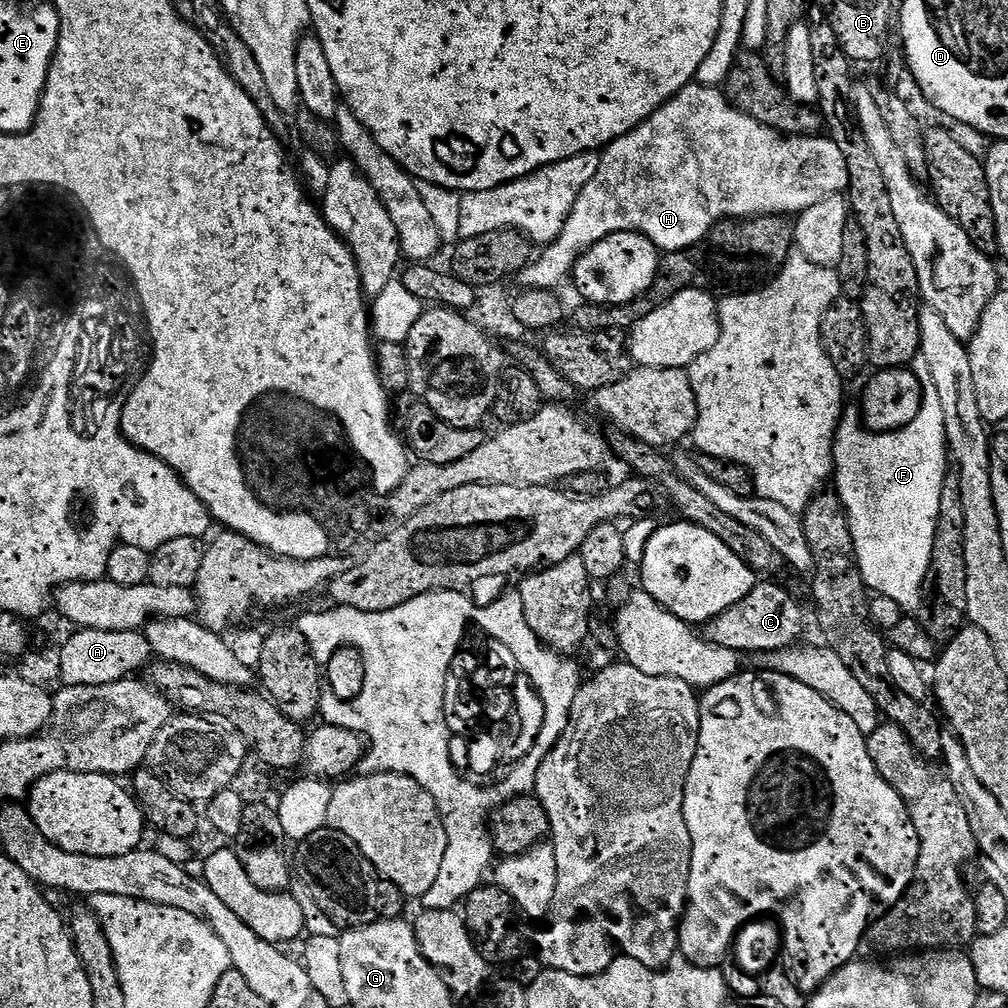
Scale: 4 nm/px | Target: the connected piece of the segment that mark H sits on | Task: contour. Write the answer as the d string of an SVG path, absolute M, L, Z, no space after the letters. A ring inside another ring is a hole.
M695 82L685 86L674 99L665 102L657 112L650 114L650 118L646 118L637 128L622 134L622 138L618 138L608 145L599 153L599 158L598 174L594 174L594 178L590 178L590 182L586 182L582 194L578 194L578 202L574 202L574 210L568 215L564 229L560 231L558 238L547 245L541 251L544 253L541 256L539 253L532 263L520 273L518 280L519 283L524 283L522 285L525 289L559 289L559 284L571 277L572 268L578 262L580 253L587 252L589 248L592 248L598 242L602 242L602 238L606 238L615 232L640 232L646 238L650 238L650 242L654 242L657 250L664 254L683 252L685 248L694 248L696 243L703 240L718 224L733 220L750 220L758 216L783 216L788 218L791 217L791 212L799 214L816 206L823 199L847 193L848 190L846 158L842 158L842 150L838 150L838 146L827 135L789 136L782 132L776 132L773 128L767 128L765 124L758 122L752 116L738 111L720 88L708 88L705 84Z

